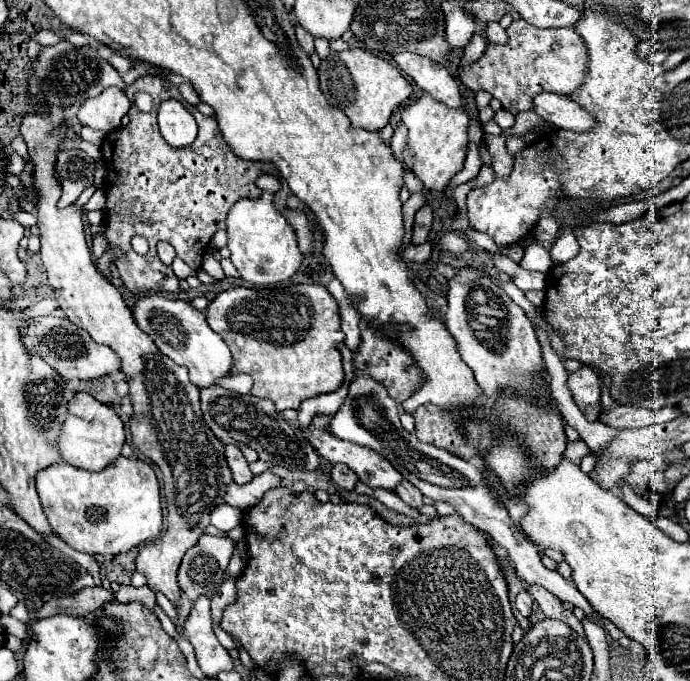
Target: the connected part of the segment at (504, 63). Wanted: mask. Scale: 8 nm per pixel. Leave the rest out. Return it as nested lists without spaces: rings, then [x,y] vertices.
[[[517,19],[507,29],[507,45],[489,45],[477,63],[463,69],[461,81],[467,89],[489,91],[503,109],[513,115],[519,111],[529,111],[533,107],[533,97],[543,91],[553,93],[573,93],[585,81],[585,61],[589,61],[587,47],[575,29],[539,29],[523,19]]]

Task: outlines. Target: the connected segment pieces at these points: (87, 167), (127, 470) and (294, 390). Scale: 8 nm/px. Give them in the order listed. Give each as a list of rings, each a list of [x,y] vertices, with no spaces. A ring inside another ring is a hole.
[[[79,149],[59,151],[55,161],[55,171],[61,183],[59,207],[67,207],[85,191],[85,187],[93,185],[95,161]]]
[[[119,457],[97,473],[59,461],[37,473],[35,487],[51,531],[77,551],[115,557],[161,533],[159,483],[153,467],[141,459]]]
[[[289,285],[289,287],[263,287],[263,289],[245,289],[231,287],[219,293],[207,307],[209,327],[221,335],[229,345],[235,371],[247,373],[253,377],[251,395],[261,399],[271,399],[279,411],[299,409],[305,397],[315,397],[335,391],[343,381],[341,353],[337,345],[343,341],[343,331],[339,325],[339,307],[333,295],[323,285]]]

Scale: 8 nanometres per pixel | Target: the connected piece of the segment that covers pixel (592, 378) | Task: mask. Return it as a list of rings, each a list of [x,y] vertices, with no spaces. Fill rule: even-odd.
[[[581,365],[575,373],[569,373],[567,377],[567,387],[573,395],[573,401],[581,409],[581,413],[589,421],[597,421],[597,411],[601,409],[599,405],[599,393],[601,393],[601,379],[599,373],[587,365]]]

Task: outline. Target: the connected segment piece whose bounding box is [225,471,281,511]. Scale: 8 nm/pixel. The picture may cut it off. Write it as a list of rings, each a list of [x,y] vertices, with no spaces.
[[[265,471],[257,477],[253,477],[253,481],[245,483],[245,485],[229,483],[229,487],[225,489],[225,503],[233,505],[241,511],[247,511],[253,505],[257,505],[269,489],[279,487],[279,485],[281,485],[281,479],[277,475],[273,475],[271,471]]]

